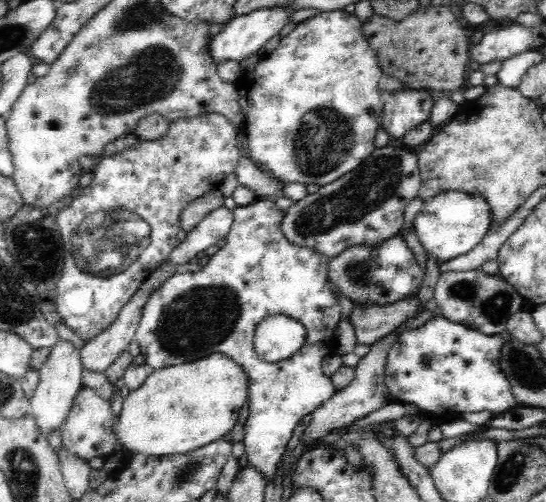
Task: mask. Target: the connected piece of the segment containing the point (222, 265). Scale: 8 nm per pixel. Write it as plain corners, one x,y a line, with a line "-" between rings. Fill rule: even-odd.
258,199
253,204
232,210
234,221
226,236
226,244
210,256
203,270
177,272
163,280
147,298
141,310
141,318
134,334
144,364
153,370
171,365
195,362
215,353
223,353
239,364
250,376
248,382
249,406
251,414
244,424
243,446
247,456
247,466
261,473
267,486
277,476
279,463
293,430
305,414
311,414
320,404
336,393
330,377
321,372
321,362
336,348
335,328
341,316
341,306
337,306
335,292
327,279
327,264
330,257
315,251
315,248
293,244
281,232
283,212
275,208
271,200
-
267,316
289,316
305,327
305,343
296,355
281,362
261,361
255,351
254,334
257,325

